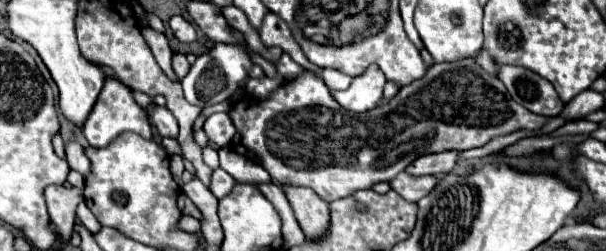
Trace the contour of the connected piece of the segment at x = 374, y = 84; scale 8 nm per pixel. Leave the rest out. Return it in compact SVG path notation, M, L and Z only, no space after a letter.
M370 65L362 75L352 79L352 85L348 89L344 91L330 89L330 93L344 109L354 113L366 113L374 109L382 99L384 83L386 83L386 77L382 75L382 69Z

